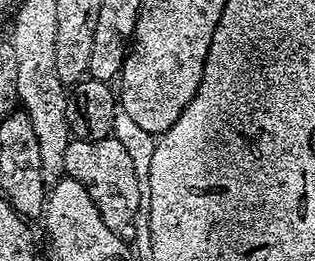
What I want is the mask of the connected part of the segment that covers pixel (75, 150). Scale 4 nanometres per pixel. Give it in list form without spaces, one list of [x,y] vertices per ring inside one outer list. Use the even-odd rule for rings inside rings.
[[[113,135],[96,141],[73,139],[65,147],[63,171],[66,176],[77,179],[85,191],[89,191],[89,199],[93,199],[109,231],[124,239],[134,238],[135,220],[145,205],[145,189],[137,183],[137,171],[133,171],[133,162],[129,160],[125,147],[121,147]]]

